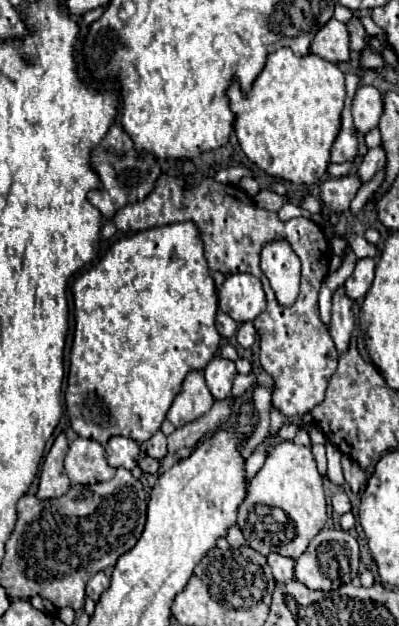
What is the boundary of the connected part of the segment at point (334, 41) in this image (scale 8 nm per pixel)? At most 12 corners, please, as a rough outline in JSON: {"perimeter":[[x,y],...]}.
{"perimeter":[[332,18],[310,44],[328,62],[346,62],[346,24]]}

